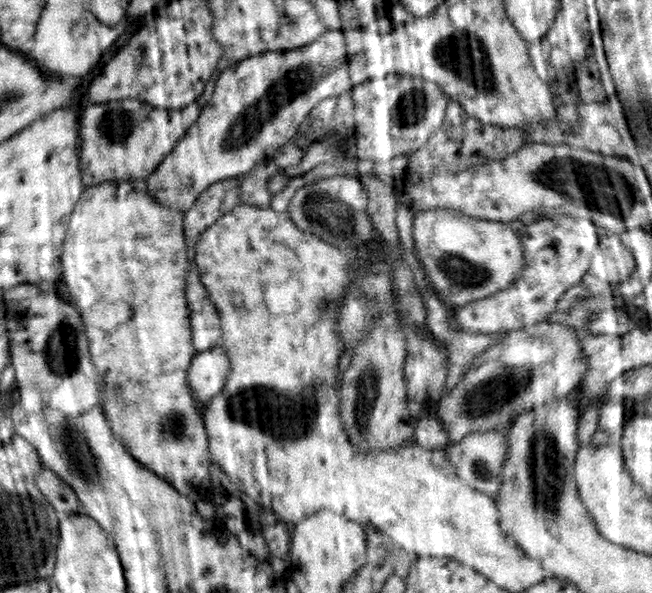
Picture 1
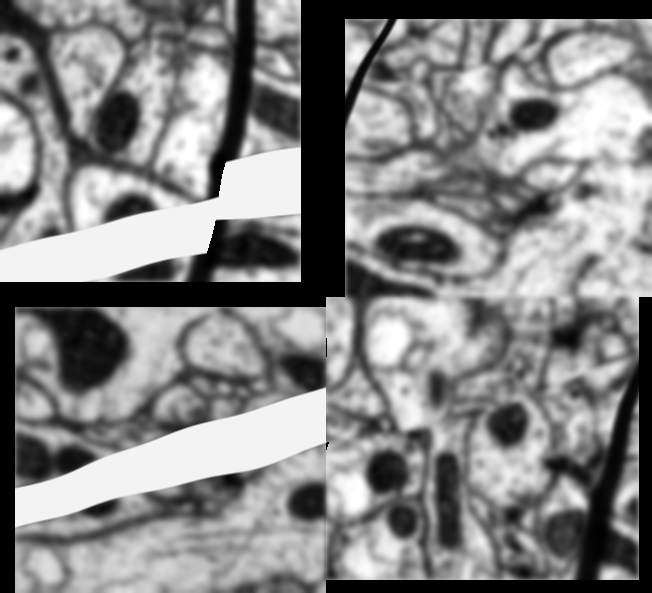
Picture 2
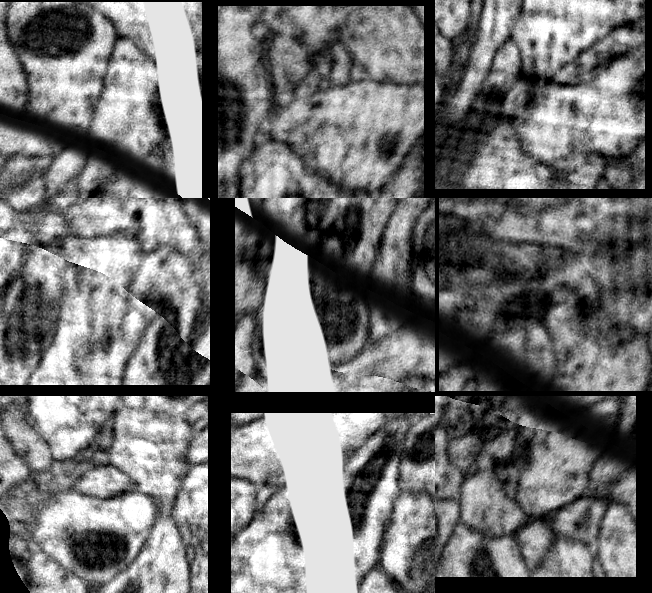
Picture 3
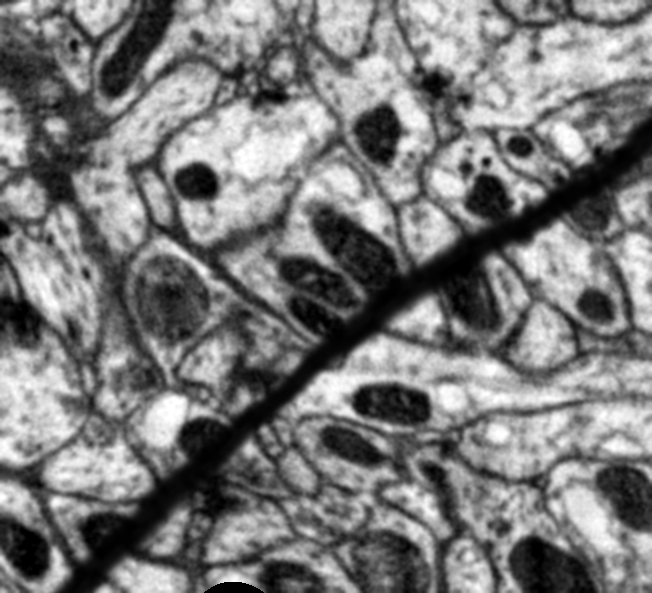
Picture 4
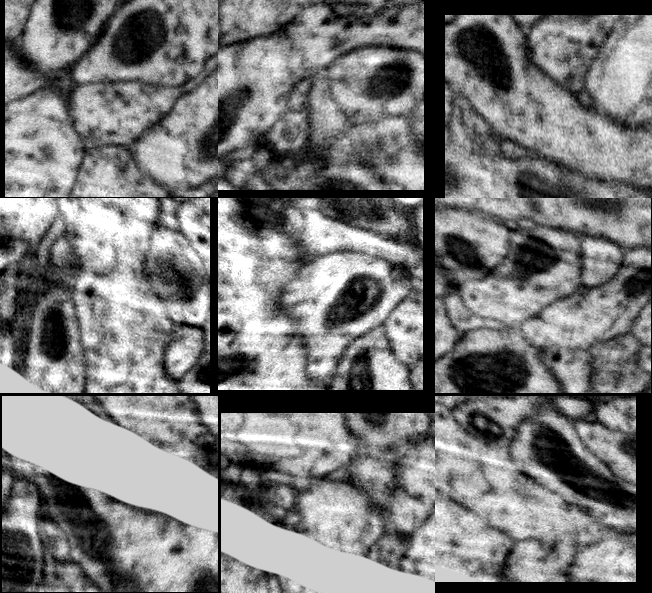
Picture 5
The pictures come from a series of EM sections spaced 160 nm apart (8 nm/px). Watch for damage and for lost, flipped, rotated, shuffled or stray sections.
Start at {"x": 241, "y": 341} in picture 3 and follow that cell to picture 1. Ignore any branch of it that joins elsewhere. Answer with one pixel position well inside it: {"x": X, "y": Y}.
{"x": 469, "y": 259}

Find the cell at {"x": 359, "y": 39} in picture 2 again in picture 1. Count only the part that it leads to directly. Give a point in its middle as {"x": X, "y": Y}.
{"x": 559, "y": 248}

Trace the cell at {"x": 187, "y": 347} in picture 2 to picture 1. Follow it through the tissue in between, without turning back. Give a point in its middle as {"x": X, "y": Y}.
{"x": 324, "y": 552}

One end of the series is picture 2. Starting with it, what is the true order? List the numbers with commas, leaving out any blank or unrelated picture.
2, 1, 5, 4, 3

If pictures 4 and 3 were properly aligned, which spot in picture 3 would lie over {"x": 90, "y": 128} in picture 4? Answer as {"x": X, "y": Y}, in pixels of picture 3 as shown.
{"x": 485, "y": 55}

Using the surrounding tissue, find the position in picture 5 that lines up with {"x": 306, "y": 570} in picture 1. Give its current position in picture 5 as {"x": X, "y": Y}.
{"x": 314, "y": 520}

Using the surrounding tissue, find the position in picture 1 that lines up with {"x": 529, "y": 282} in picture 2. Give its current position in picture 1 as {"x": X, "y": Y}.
{"x": 366, "y": 470}

